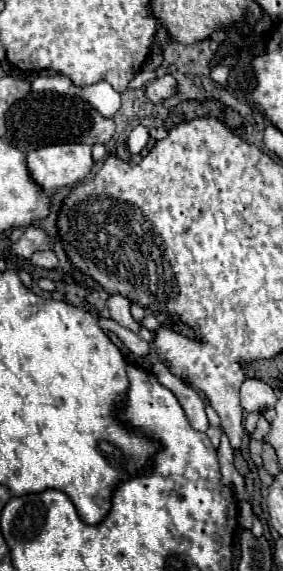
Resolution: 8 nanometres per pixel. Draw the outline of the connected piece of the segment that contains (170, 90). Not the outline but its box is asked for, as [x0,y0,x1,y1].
[145,74,177,102]

